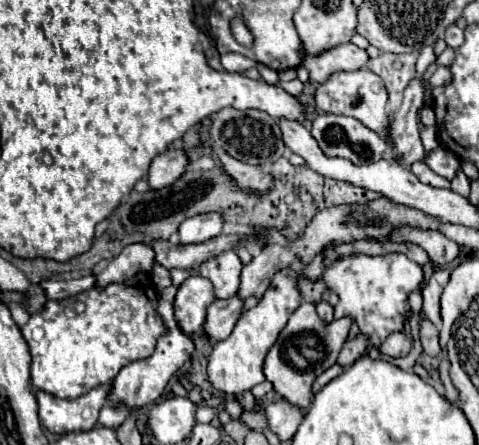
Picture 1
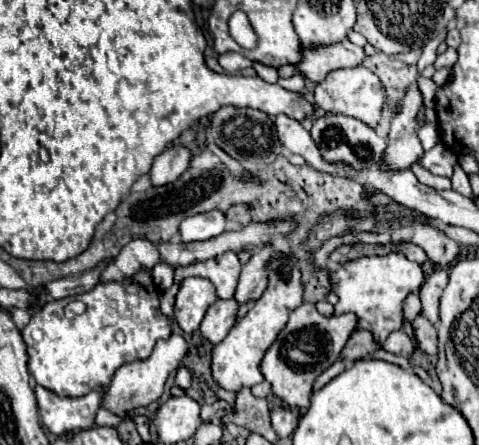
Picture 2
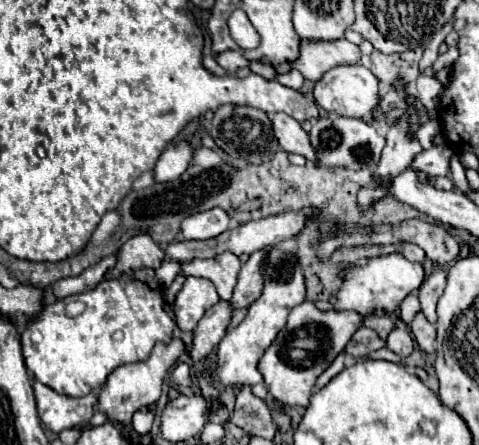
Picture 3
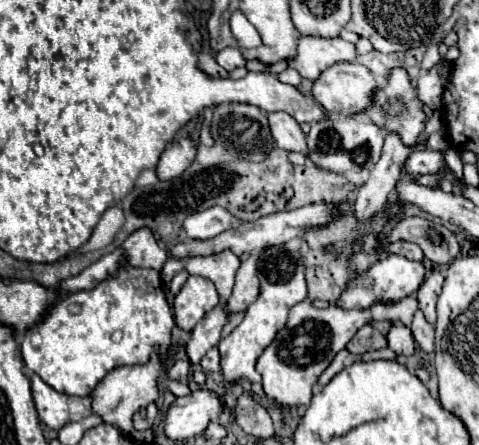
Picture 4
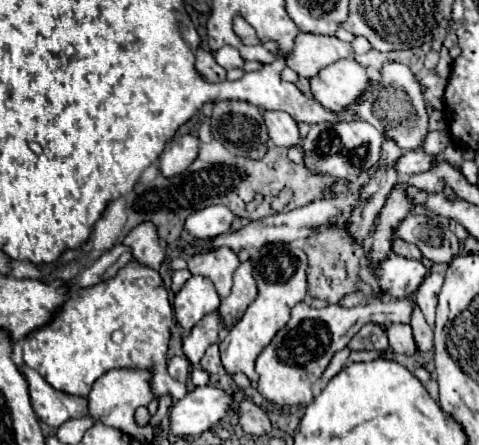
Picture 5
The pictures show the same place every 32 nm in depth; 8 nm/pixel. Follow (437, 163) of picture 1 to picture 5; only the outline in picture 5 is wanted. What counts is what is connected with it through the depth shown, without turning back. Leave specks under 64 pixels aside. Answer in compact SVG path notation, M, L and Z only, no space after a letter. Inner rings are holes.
M418 150L418 152L404 152L396 162L394 162L394 170L398 174L400 180L406 180L408 176L412 174L418 174L418 172L424 172L432 166L436 156L432 154L426 154L424 150Z

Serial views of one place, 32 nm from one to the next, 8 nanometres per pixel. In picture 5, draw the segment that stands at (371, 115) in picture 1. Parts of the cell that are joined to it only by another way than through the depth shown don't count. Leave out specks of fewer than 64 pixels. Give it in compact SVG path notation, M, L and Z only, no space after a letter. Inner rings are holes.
M354 58L338 60L322 68L310 78L310 90L314 98L332 112L342 112L344 106L356 102L360 92L370 86L370 78Z

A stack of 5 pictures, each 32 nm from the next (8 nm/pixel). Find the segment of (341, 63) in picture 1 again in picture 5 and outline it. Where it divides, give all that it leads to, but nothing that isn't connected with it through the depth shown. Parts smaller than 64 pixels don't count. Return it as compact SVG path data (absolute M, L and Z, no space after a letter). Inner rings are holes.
M298 32L294 38L294 48L286 56L286 64L304 78L316 76L316 72L340 58L350 58L352 48L348 42L338 40L336 36L320 36Z

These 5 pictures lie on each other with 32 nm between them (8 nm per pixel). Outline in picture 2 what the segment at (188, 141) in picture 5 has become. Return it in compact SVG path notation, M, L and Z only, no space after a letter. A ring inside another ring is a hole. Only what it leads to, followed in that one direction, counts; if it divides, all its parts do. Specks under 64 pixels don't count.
M180 144L180 146L170 146L166 148L156 160L150 170L152 184L170 184L172 180L178 180L180 174L188 168L190 164L190 150Z

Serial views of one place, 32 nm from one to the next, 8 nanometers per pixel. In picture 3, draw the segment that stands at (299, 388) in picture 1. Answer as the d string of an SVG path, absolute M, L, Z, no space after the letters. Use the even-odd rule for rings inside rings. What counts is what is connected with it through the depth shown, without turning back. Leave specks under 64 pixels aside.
M308 300L294 306L290 310L286 328L268 346L258 364L268 394L288 406L308 406L316 378L344 350L354 332L364 324L364 318L366 316L360 312L344 312L334 308L322 312Z

